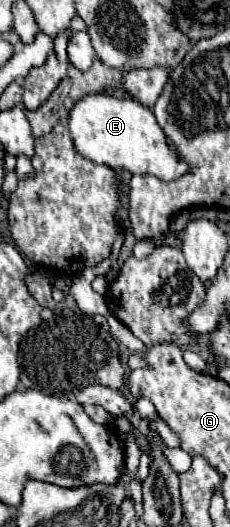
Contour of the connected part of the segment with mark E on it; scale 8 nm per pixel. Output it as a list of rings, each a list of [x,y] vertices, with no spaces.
[[[84,95],[68,111],[68,129],[74,147],[86,159],[112,169],[126,169],[130,173],[148,173],[162,181],[174,181],[188,171],[186,163],[180,163],[174,147],[168,145],[154,113],[142,107],[134,99],[120,99],[112,95]]]

